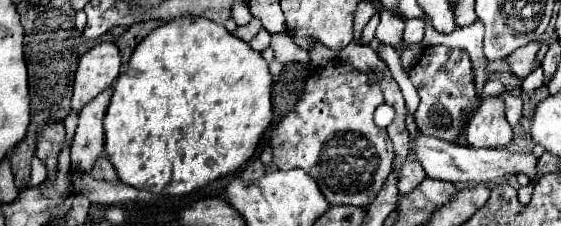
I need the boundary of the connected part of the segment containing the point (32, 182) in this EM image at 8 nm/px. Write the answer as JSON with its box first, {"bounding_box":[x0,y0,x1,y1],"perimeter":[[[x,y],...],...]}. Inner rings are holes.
{"bounding_box":[27,157,47,187],"perimeter":[[[33,157],[33,159],[31,159],[31,179],[29,179],[27,187],[37,187],[37,185],[41,185],[41,183],[45,181],[45,177],[47,177],[45,165],[43,165],[37,157]]]}

